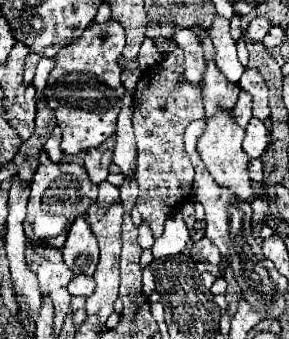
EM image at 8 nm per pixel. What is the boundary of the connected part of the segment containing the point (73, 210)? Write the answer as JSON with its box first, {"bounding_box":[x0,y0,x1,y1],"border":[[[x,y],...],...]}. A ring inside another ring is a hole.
{"bounding_box":[25,152,97,248],"border":[[[41,152],[39,168],[31,182],[31,196],[27,204],[25,234],[35,246],[63,248],[71,222],[85,214],[87,208],[97,200],[97,184],[93,184],[79,164],[55,164],[45,152]]]}

